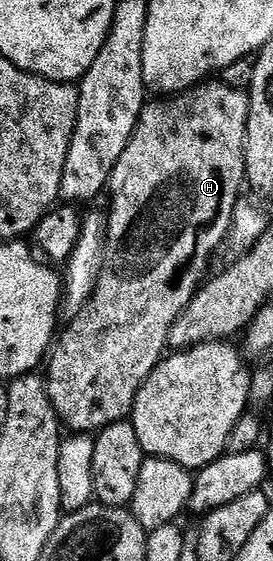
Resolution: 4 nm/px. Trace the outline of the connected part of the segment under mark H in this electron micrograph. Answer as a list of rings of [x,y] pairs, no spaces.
[[[200,83],[193,89],[187,89],[184,93],[163,95],[155,99],[159,101],[148,100],[143,106],[139,122],[125,147],[125,151],[121,151],[121,159],[117,159],[117,167],[113,167],[109,182],[111,210],[105,213],[105,244],[99,280],[95,282],[95,290],[92,291],[90,299],[81,307],[78,315],[66,322],[68,324],[67,330],[64,333],[62,330],[58,334],[53,345],[53,352],[45,365],[48,399],[51,400],[52,407],[55,408],[60,422],[66,428],[68,425],[68,430],[94,434],[96,431],[104,429],[106,425],[112,425],[115,421],[125,421],[130,418],[135,400],[145,383],[145,379],[149,379],[149,375],[168,352],[169,331],[173,331],[173,323],[177,323],[177,315],[181,315],[181,311],[185,311],[185,307],[191,302],[195,292],[199,290],[200,285],[204,284],[205,278],[208,276],[207,268],[211,265],[211,256],[228,240],[231,220],[235,217],[235,206],[241,201],[239,192],[245,189],[247,175],[245,171],[245,143],[247,142],[247,120],[249,119],[251,98],[248,90],[234,89],[222,83],[211,84]]]

